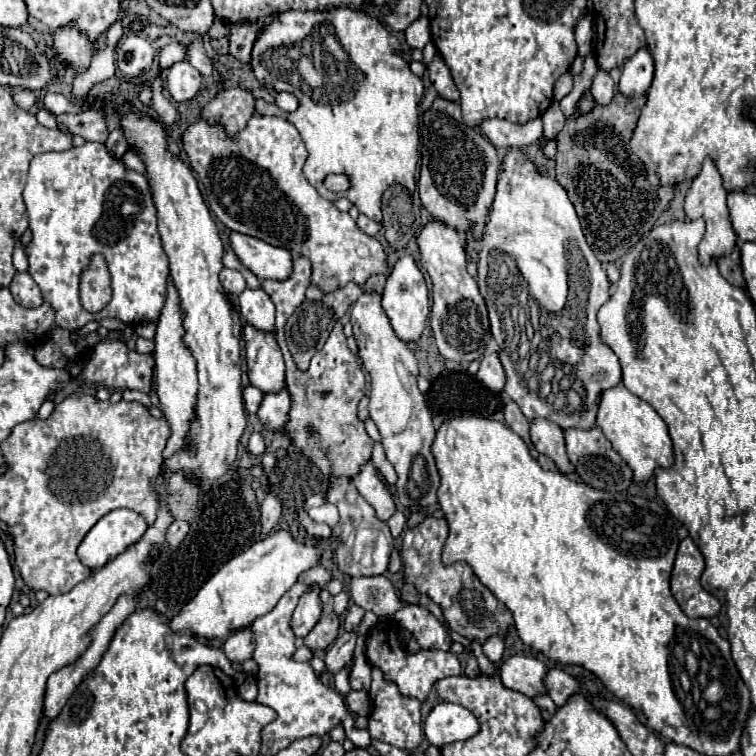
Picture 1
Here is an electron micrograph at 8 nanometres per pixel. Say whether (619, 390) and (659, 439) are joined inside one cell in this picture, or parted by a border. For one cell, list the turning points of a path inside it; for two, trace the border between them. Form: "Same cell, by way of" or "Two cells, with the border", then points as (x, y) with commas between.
Same cell, by way of (621, 417), (653, 433)

